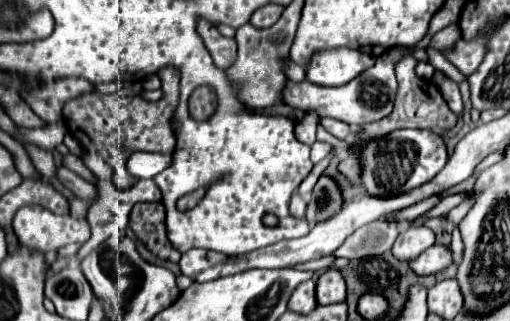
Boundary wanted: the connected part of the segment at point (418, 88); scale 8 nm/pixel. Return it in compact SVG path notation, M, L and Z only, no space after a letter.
M402 58L396 64L396 78L398 78L398 94L396 94L396 102L394 102L394 110L390 116L386 116L380 122L372 122L366 124L364 128L360 128L360 132L356 134L356 138L366 140L366 138L380 138L396 128L426 128L432 130L440 136L444 136L444 132L448 128L452 128L456 124L456 114L448 108L446 100L442 98L438 86L432 80L424 80L418 78L414 72L416 60L414 58Z

